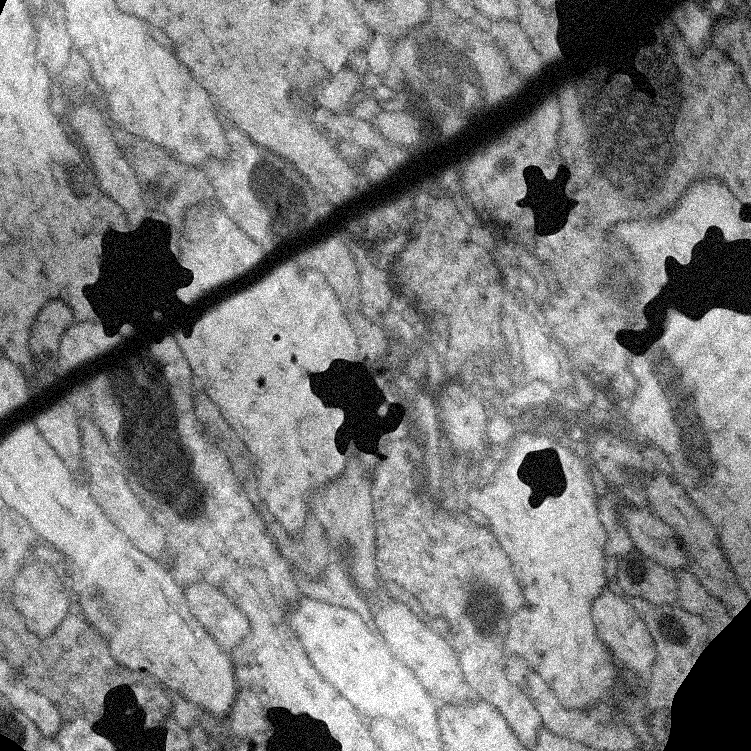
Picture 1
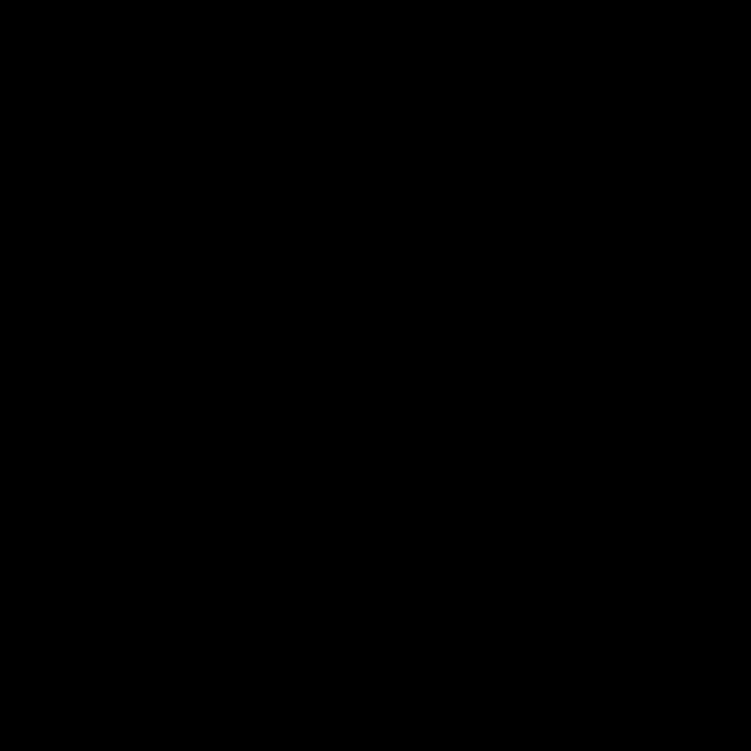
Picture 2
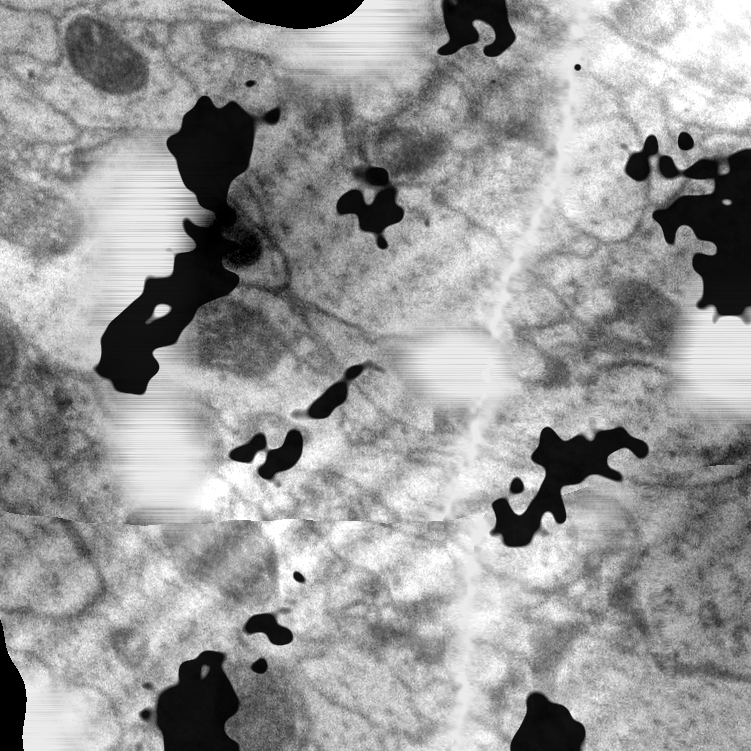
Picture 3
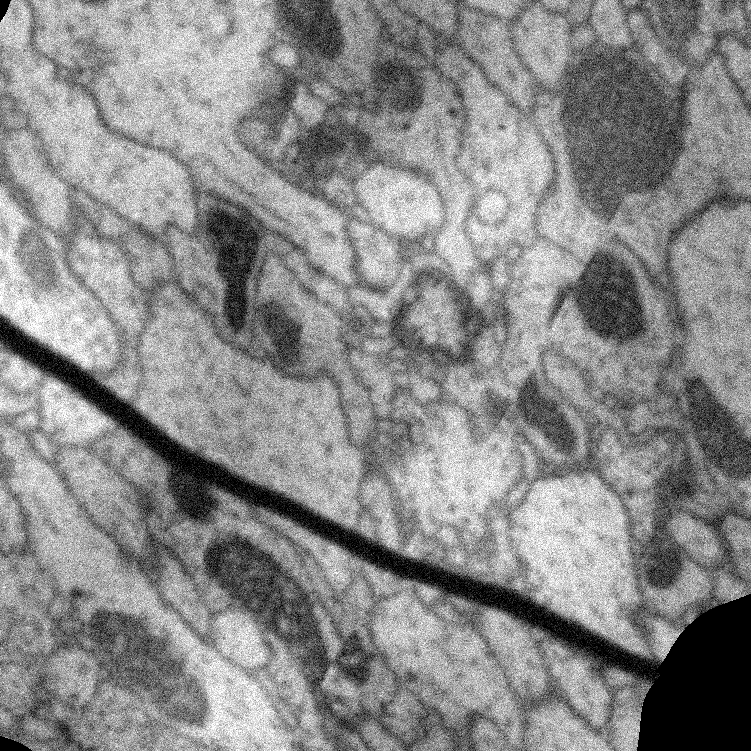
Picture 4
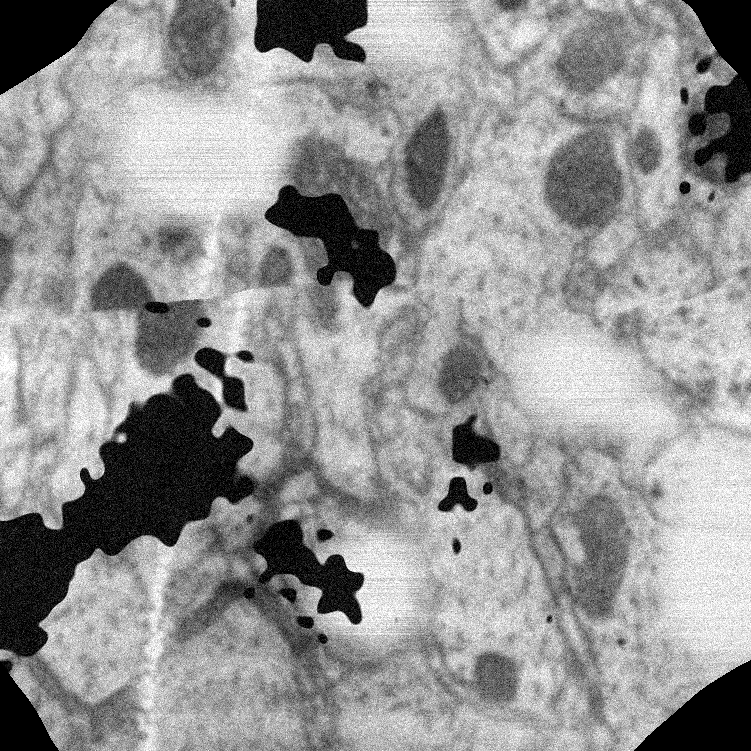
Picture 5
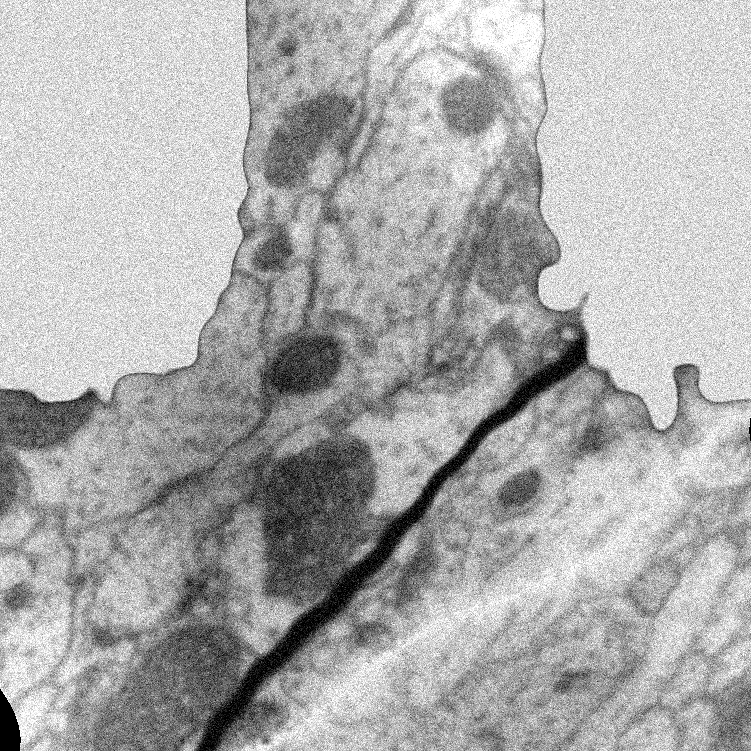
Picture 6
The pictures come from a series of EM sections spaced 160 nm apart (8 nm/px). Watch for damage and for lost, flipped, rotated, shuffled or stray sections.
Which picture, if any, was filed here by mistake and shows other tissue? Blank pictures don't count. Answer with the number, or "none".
none

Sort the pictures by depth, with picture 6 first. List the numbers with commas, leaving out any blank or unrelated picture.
6, 5, 3, 4, 1

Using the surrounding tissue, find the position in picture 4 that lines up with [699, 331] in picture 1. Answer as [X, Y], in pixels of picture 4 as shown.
[701, 295]

